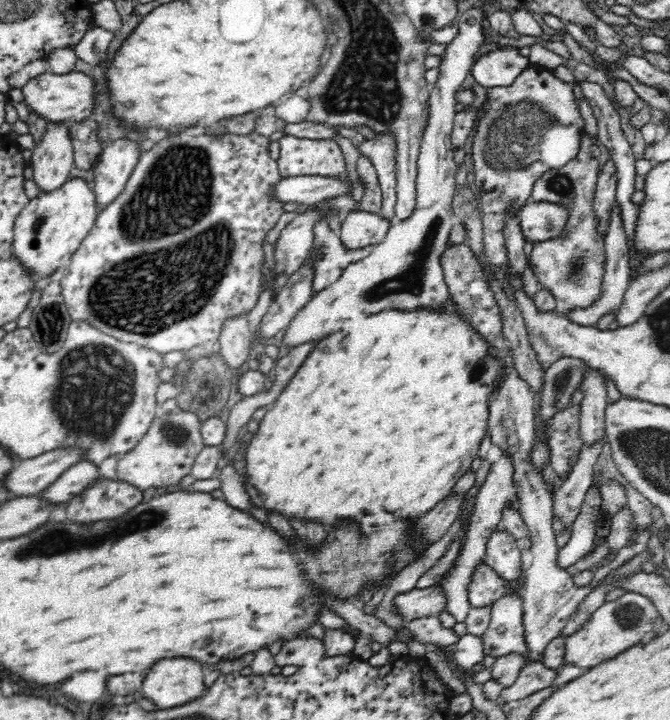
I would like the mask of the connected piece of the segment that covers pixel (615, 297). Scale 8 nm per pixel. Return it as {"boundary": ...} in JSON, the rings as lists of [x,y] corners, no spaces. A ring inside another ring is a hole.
{"boundary":[[[617,201],[612,204],[610,218],[608,218],[608,230],[606,230],[604,237],[606,263],[604,267],[604,282],[602,282],[602,296],[600,296],[600,300],[598,300],[596,304],[590,306],[590,308],[586,308],[585,311],[571,310],[570,312],[563,313],[563,317],[570,321],[570,323],[590,327],[595,326],[599,318],[603,314],[606,314],[606,312],[614,310],[616,314],[623,294],[630,284],[629,274],[631,272],[631,267],[633,266],[633,264],[631,264],[630,241],[628,241],[629,237],[627,236],[624,227],[622,210]]]}

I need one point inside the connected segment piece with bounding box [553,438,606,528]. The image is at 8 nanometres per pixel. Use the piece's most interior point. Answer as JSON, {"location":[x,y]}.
{"location":[567,499]}

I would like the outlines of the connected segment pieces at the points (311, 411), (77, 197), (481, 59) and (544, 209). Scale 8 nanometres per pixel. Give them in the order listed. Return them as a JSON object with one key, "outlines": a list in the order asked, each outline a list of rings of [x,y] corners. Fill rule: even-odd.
{"outlines":[[[[454,308],[440,314],[442,316],[438,316],[438,312],[433,310],[384,310],[360,320],[352,330],[330,334],[314,344],[300,368],[259,420],[257,429],[246,446],[246,494],[254,508],[262,508],[268,514],[282,514],[288,520],[298,518],[304,522],[322,524],[328,530],[336,530],[336,526],[340,526],[344,518],[374,518],[382,512],[392,512],[394,508],[400,510],[404,518],[414,522],[434,510],[439,502],[450,495],[456,481],[470,470],[472,460],[477,457],[480,439],[486,432],[487,402],[491,392],[497,388],[495,382],[501,375],[501,368],[499,362],[487,354],[489,348],[486,341],[466,325],[465,319]],[[350,508],[356,508],[356,512],[352,516],[344,516]]],[[[79,177],[68,179],[55,192],[40,192],[36,198],[29,200],[14,222],[12,256],[31,278],[56,277],[78,251],[98,215],[92,189]]],[[[498,45],[475,58],[471,74],[485,88],[508,86],[531,63],[528,57],[516,46]]],[[[529,202],[519,214],[523,239],[532,243],[558,237],[570,216],[564,207],[548,202]]]]}

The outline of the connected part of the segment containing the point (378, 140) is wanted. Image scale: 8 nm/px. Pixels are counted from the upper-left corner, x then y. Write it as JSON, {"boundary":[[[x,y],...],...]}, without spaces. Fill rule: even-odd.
{"boundary":[[[378,133],[374,140],[358,142],[357,149],[362,155],[371,159],[382,188],[382,205],[380,217],[392,222],[395,219],[396,181],[395,144],[393,136]]]}

